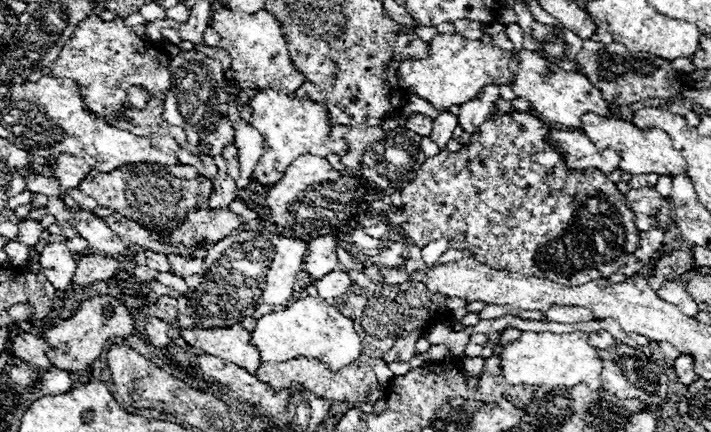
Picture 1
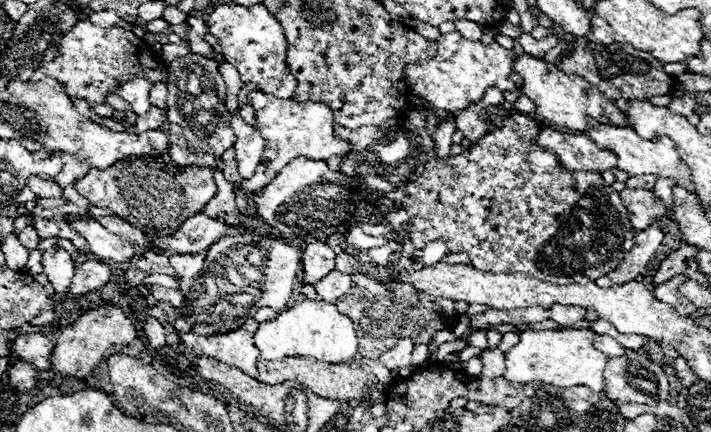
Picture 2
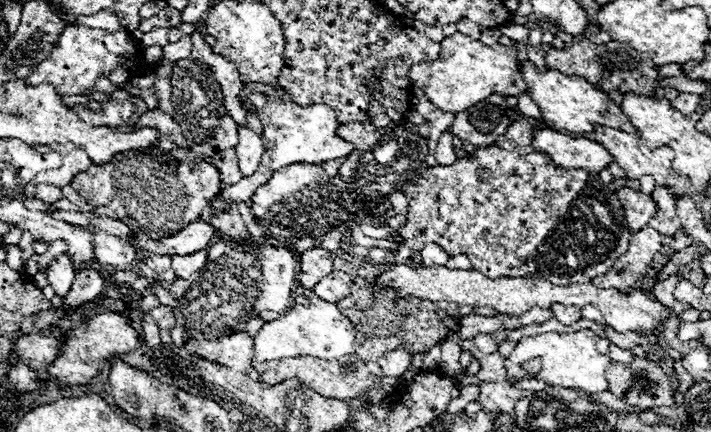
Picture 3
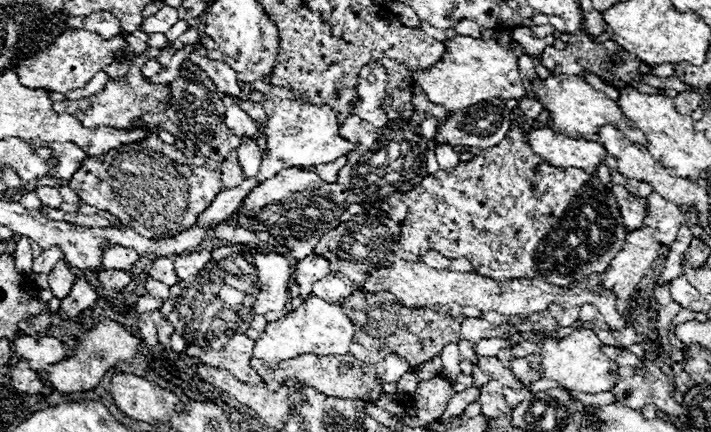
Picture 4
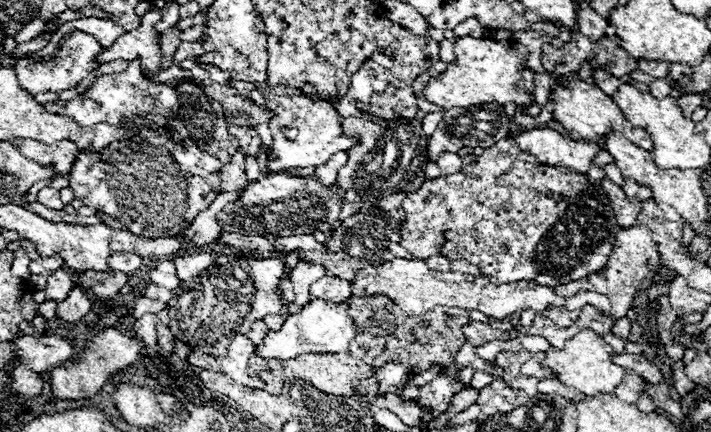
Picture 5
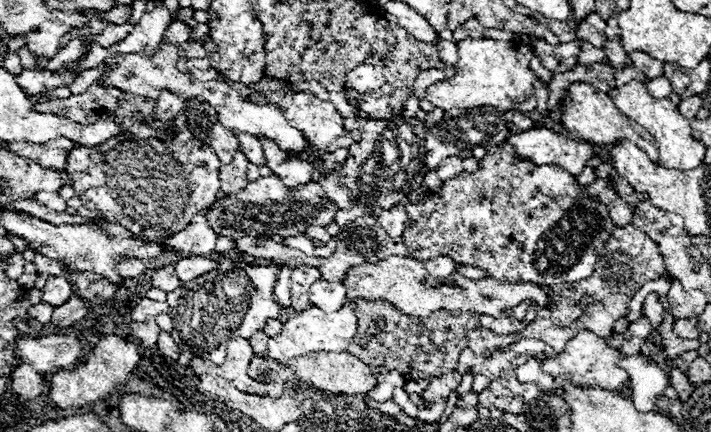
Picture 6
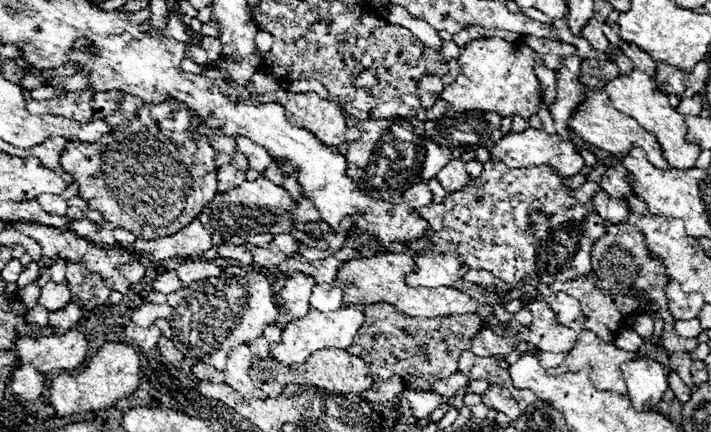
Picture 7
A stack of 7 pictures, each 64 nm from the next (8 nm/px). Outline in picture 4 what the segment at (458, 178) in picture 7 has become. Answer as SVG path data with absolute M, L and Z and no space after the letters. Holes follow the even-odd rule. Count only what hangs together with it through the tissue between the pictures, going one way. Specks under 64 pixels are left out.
M440 144L440 146L436 148L436 160L438 160L438 164L440 164L442 170L452 170L454 166L460 164L458 154L456 154L454 148L448 146L448 144Z

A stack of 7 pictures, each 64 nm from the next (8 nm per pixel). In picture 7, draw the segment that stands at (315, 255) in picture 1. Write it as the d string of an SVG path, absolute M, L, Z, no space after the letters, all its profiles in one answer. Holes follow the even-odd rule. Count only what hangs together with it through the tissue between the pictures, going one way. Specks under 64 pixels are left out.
M296 272L282 290L288 314L292 318L300 318L304 314L308 314L310 310L310 294L312 294L312 286L316 284L316 280L312 276L306 276L302 272Z

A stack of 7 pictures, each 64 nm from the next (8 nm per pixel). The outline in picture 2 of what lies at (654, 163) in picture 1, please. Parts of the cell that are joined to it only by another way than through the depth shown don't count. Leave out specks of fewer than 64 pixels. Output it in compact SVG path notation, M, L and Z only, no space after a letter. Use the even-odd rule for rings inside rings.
M586 118L586 132L588 138L592 138L592 142L596 142L596 146L600 148L608 148L614 154L618 154L618 168L628 172L630 176L640 176L640 174L654 174L658 178L672 178L676 184L688 186L688 190L692 188L692 178L690 178L690 170L688 166L678 158L678 152L674 148L674 142L668 136L662 138L652 138L652 140L644 140L636 134L634 128L630 126L610 126L610 124L600 124L594 118Z

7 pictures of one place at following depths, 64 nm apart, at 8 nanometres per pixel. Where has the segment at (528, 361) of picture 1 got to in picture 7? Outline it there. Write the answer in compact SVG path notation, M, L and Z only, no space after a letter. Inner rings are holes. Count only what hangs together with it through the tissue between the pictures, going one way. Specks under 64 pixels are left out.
M584 330L584 332L578 336L574 348L566 352L566 358L562 360L562 364L556 366L556 368L546 368L546 372L552 374L552 376L560 376L560 374L566 374L566 372L582 372L582 370L586 370L590 382L592 382L598 390L624 394L624 392L626 392L626 384L624 384L624 374L622 374L622 370L620 370L620 364L622 364L622 362L628 362L628 360L632 360L632 358L636 358L636 356L638 356L638 354L624 352L624 350L616 348L614 344L600 340L594 332Z

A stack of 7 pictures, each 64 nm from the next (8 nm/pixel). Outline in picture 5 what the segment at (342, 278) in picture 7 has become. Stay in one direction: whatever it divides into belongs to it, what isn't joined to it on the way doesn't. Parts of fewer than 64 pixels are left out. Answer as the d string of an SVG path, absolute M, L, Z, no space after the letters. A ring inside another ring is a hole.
M396 258L378 268L368 266L368 268L360 270L356 280L352 282L352 294L356 294L356 296L384 294L392 302L402 306L404 312L408 312L408 314L424 314L424 312L432 310L434 306L460 306L466 310L474 308L474 310L480 310L482 314L494 316L494 318L506 318L514 312L522 312L528 308L542 312L550 304L562 306L566 310L576 310L576 308L582 308L584 304L590 304L590 306L600 308L604 314L610 314L610 308L612 308L608 296L598 294L598 292L580 290L578 294L564 298L564 296L558 296L550 286L542 286L536 282L520 280L520 282L502 284L496 278L488 278L488 276L468 276L462 272L436 272L436 270L426 268L424 260L406 260L406 258Z

